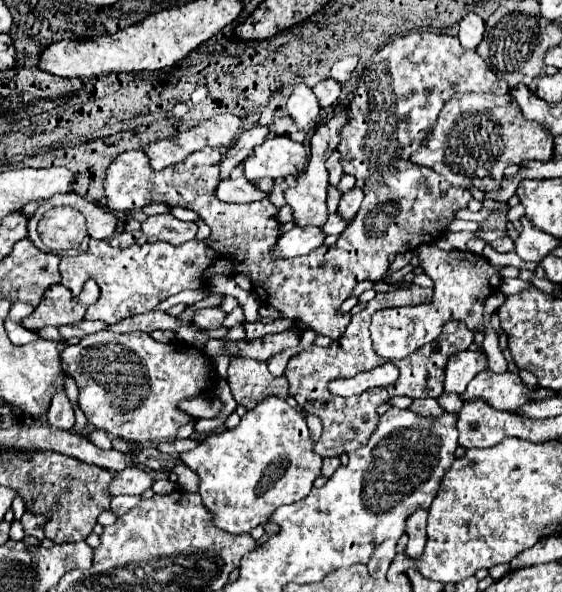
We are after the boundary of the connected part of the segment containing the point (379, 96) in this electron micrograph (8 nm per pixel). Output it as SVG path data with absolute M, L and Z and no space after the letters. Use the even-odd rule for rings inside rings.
M431 31L409 33L393 39L389 45L385 45L365 63L365 69L359 79L359 87L355 89L353 101L349 103L349 121L345 123L345 127L341 127L341 143L337 145L337 151L341 153L343 171L363 179L365 199L355 219L347 225L347 229L341 233L337 243L331 247L321 245L315 251L311 251L307 257L273 259L271 255L267 255L267 241L277 241L279 237L277 209L269 203L269 199L253 201L249 205L229 205L217 199L217 195L213 195L213 187L217 187L219 183L219 161L221 161L219 151L205 147L185 157L181 163L175 163L173 167L165 167L165 171L153 171L153 167L149 167L149 159L145 159L141 151L125 151L107 169L107 177L105 177L107 207L115 211L143 209L149 203L167 203L167 205L171 203L171 205L187 207L193 209L211 227L211 237L203 243L191 241L179 247L157 241L151 245L131 245L125 249L111 247L109 243L103 241L91 241L85 253L77 257L61 259L61 267L59 267L63 277L61 285L76 294L85 285L87 279L97 281L97 285L101 287L101 297L95 305L89 307L85 319L119 323L121 319L153 311L161 301L165 301L171 295L177 295L187 289L205 287L207 279L213 273L223 273L223 275L245 273L251 277L253 291L257 293L261 303L279 309L285 317L301 319L303 323L313 327L318 335L337 340L343 335L352 318L350 312L340 314L339 305L351 295L353 287L361 281L383 279L383 275L389 269L391 253L399 255L417 249L421 243L433 243L439 237L439 233L447 231L447 227L455 221L457 211L467 209L467 203L471 201L471 193L467 189L449 187L443 175L437 175L429 167L417 167L415 163L409 163L409 155L413 155L413 151L421 147L429 131L435 127L437 115L441 113L445 101L449 101L455 93L461 91L505 95L509 87L505 79L497 77L483 63L477 51L469 51L461 47L459 39L451 35L435 35Z

